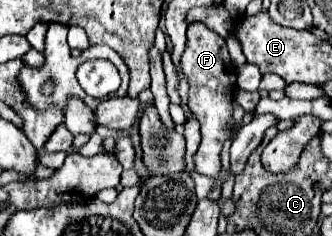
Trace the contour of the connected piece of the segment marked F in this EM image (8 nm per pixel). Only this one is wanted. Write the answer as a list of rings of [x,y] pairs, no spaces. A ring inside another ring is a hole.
[[[193,23],[187,31],[187,47],[181,57],[181,69],[189,77],[189,107],[197,121],[201,123],[201,145],[199,151],[193,155],[195,167],[201,175],[207,175],[215,181],[213,189],[209,191],[211,201],[221,201],[221,183],[219,183],[219,171],[221,171],[221,161],[219,153],[229,137],[227,121],[233,113],[233,93],[237,89],[237,75],[235,75],[235,65],[229,59],[225,39],[207,29],[201,23]]]

